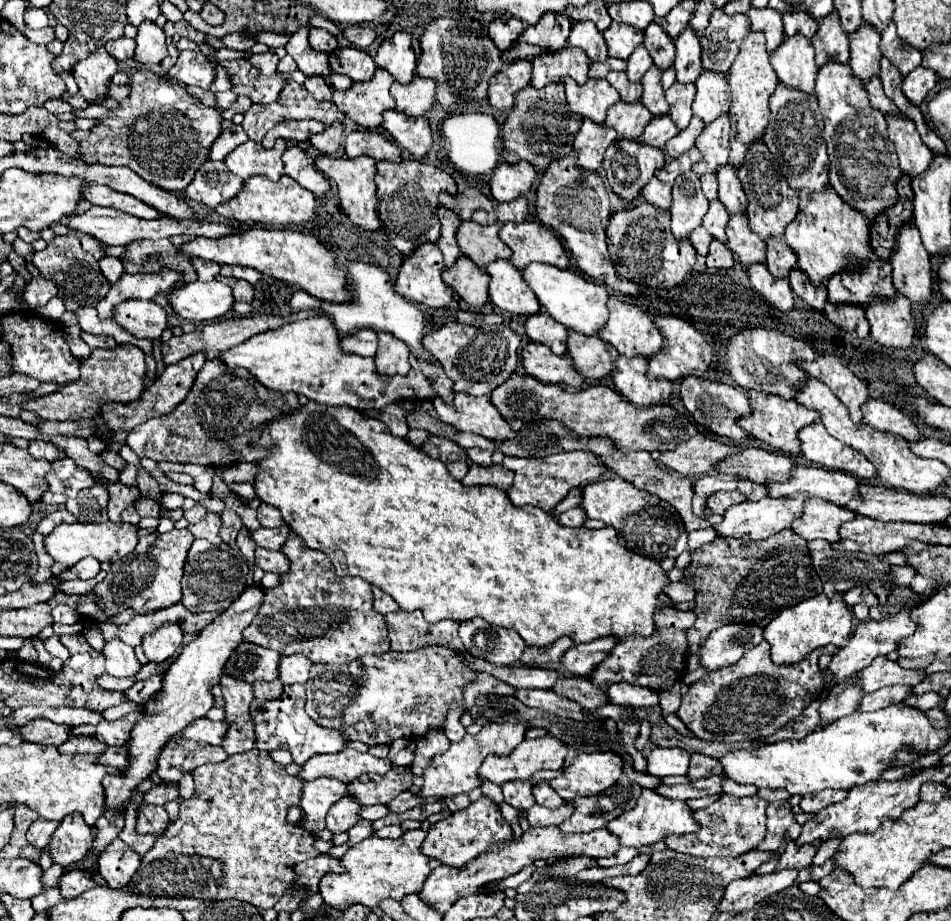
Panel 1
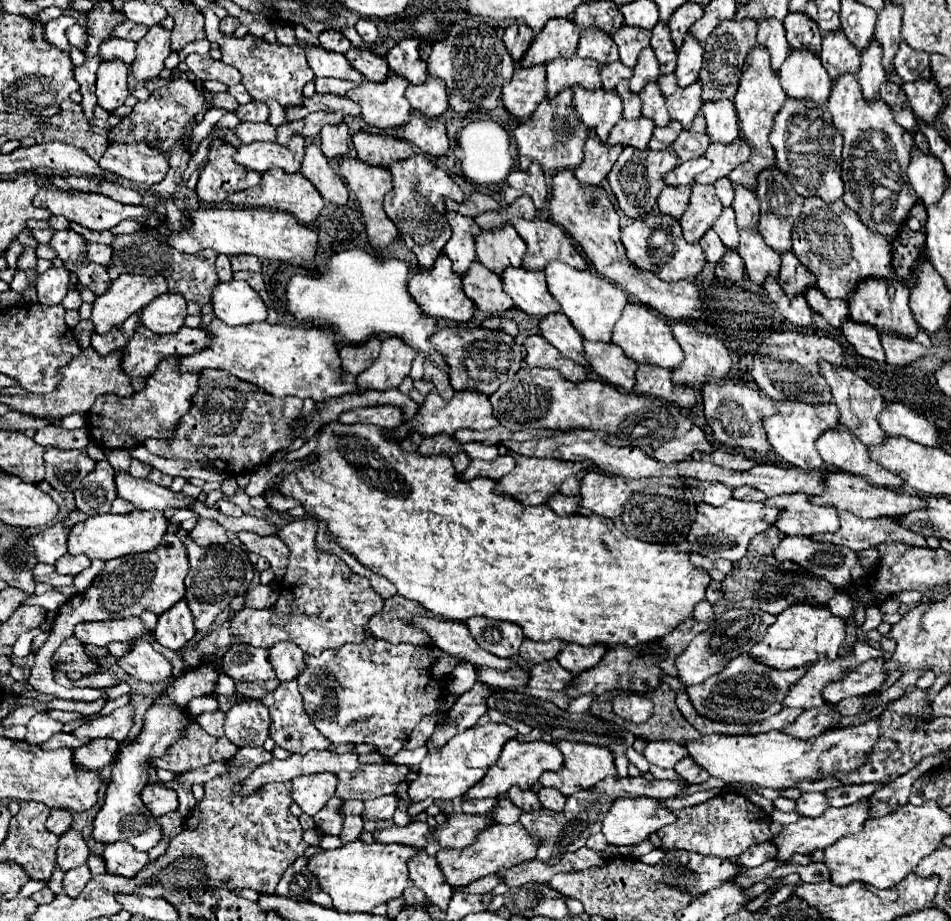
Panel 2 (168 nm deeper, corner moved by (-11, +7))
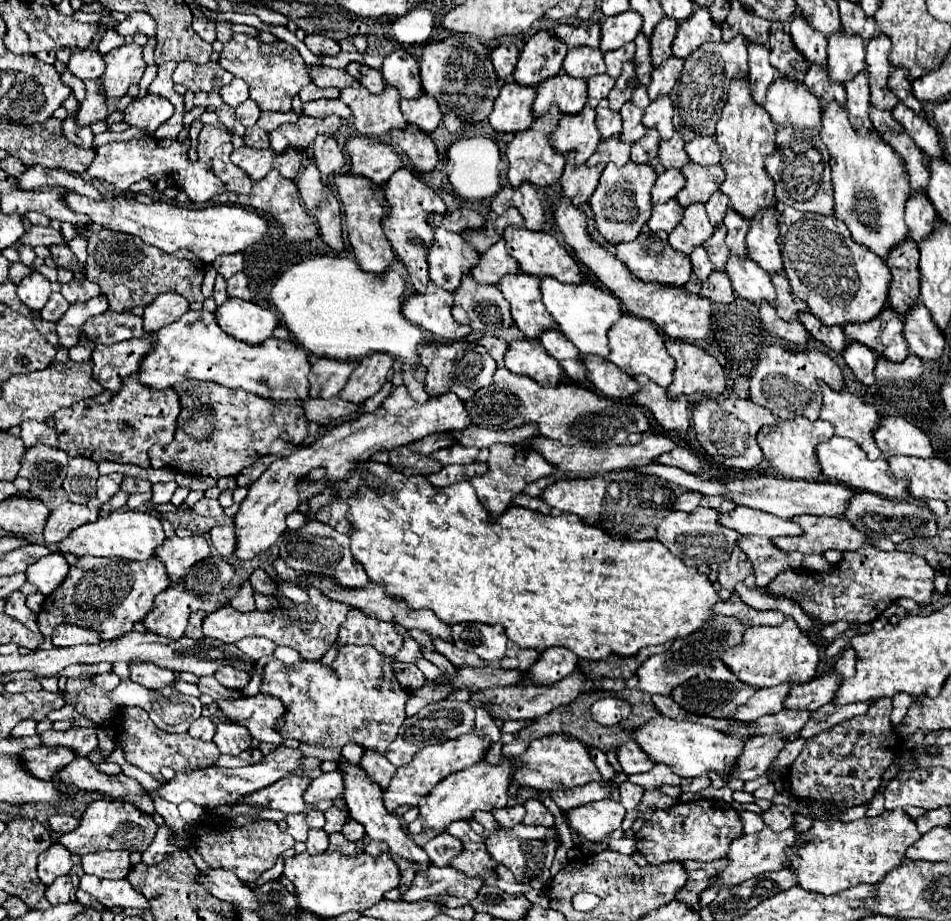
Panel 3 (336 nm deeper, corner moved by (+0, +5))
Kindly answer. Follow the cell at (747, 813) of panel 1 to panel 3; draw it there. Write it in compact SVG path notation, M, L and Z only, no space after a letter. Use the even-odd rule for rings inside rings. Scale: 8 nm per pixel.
M695 800L689 804L677 804L669 810L655 810L649 820L645 820L643 828L635 834L637 852L645 856L649 864L665 864L665 862L713 862L727 854L731 840L743 834L743 826L739 820L739 812L725 802L719 800Z

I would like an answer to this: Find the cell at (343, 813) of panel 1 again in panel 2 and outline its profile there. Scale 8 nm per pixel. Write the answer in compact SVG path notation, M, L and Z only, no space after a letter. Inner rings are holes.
M336 796L314 816L316 826L320 828L322 834L340 834L340 828L344 824L344 812L340 812L340 804L344 800L336 800Z

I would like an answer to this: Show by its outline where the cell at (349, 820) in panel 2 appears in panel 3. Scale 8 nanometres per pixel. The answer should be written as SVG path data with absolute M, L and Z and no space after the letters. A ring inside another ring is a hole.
M321 828L309 830L309 838L307 838L307 852L309 854L323 854L329 846L329 834L323 832Z

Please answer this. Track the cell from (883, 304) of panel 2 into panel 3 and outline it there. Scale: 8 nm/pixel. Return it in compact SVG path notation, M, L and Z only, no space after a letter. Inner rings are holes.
M891 308L883 310L879 318L873 318L865 324L845 324L843 332L849 340L865 344L885 360L903 362L909 356L907 342L903 338L903 322Z

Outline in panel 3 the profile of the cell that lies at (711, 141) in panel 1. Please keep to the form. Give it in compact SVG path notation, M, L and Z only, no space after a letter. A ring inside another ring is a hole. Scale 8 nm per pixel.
M689 162L685 170L681 170L681 174L685 176L685 188L677 194L677 202L681 204L681 208L687 208L695 202L705 204L711 198L711 194L719 190L725 178L725 172L719 164L705 168Z

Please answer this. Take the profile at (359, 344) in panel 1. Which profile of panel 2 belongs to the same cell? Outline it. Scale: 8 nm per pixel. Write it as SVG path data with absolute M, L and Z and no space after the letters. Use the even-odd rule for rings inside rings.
M368 340L368 344L362 344L360 348L352 348L350 344L340 344L342 368L352 374L364 372L368 366L372 366L372 362L376 362L380 354L380 346L382 340Z

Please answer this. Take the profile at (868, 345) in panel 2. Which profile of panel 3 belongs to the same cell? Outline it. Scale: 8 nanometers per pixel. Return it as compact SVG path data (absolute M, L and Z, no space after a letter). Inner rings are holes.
M853 342L851 346L847 346L847 350L843 352L843 358L847 362L847 366L853 370L855 378L865 384L865 386L873 386L875 384L875 376L873 376L873 368L875 368L875 354L867 348L861 346L859 342Z

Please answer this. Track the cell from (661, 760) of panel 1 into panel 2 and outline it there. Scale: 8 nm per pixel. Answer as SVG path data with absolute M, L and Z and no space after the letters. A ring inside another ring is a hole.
M650 742L644 750L644 758L650 764L656 764L660 768L674 768L688 752L684 752L684 744L676 742Z

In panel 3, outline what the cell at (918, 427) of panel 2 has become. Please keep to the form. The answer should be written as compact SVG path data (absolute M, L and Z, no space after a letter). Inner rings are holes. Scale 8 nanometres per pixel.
M887 416L875 430L875 444L885 456L917 456L931 458L933 446L925 432L909 424L905 418Z

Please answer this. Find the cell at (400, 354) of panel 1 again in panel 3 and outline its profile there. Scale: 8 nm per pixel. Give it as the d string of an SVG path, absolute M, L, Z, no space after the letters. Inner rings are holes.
M371 354L369 358L361 360L339 392L339 398L353 404L363 404L367 398L381 390L391 364L393 358L389 358L389 354Z

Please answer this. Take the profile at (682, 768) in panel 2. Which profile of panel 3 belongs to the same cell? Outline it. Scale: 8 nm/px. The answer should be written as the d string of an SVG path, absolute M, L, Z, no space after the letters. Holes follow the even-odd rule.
M655 764L649 772L645 774L631 774L627 776L629 782L641 786L643 790L655 790L663 784L673 784L673 786L679 786L681 784L681 778L677 778L677 774L673 774L673 770L661 766L661 764Z

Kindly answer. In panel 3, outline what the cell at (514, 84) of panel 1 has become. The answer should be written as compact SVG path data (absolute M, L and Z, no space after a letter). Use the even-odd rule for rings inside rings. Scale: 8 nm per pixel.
M515 82L505 84L495 100L495 108L489 114L489 124L501 134L517 134L529 130L533 124L531 104L535 88L517 86Z

